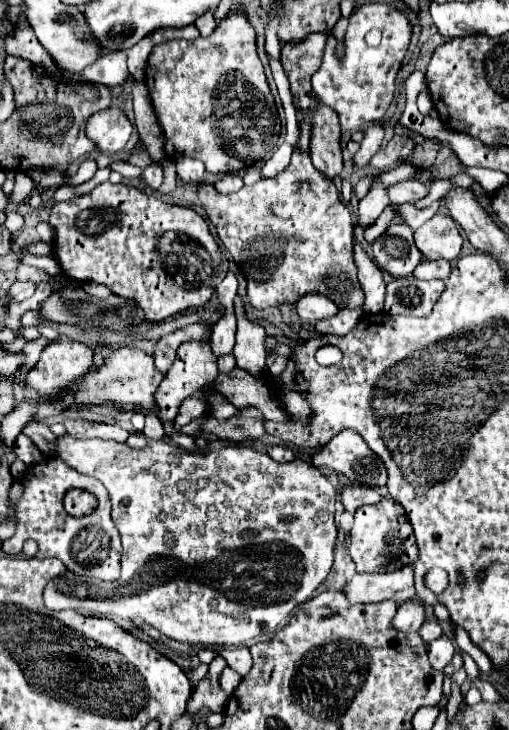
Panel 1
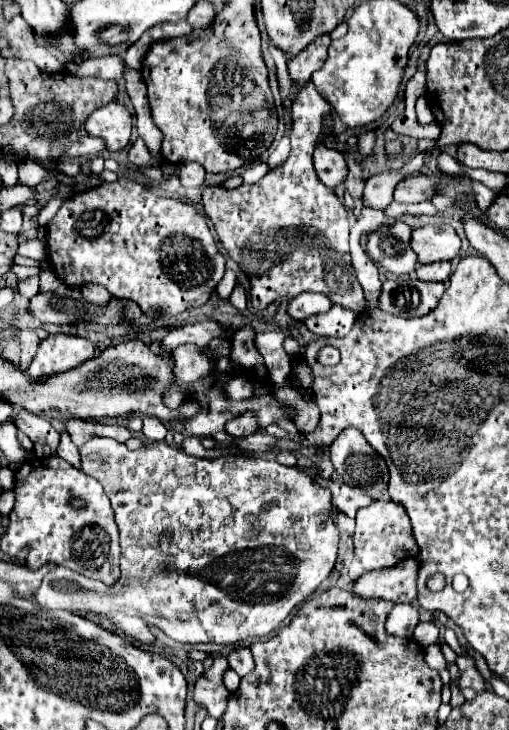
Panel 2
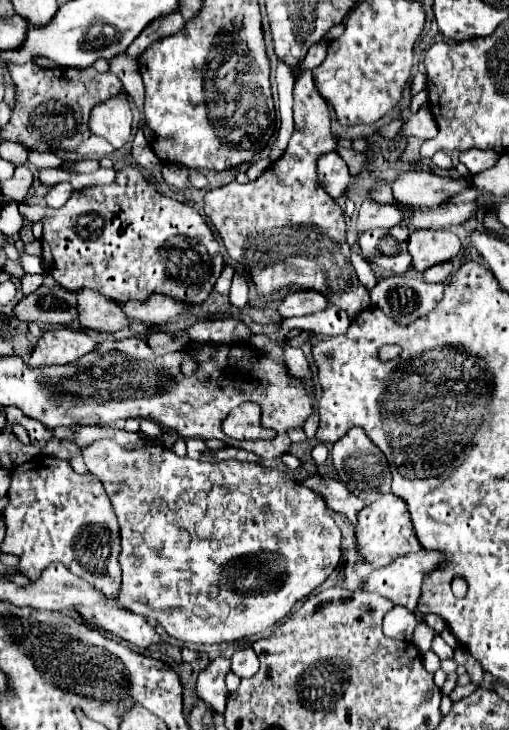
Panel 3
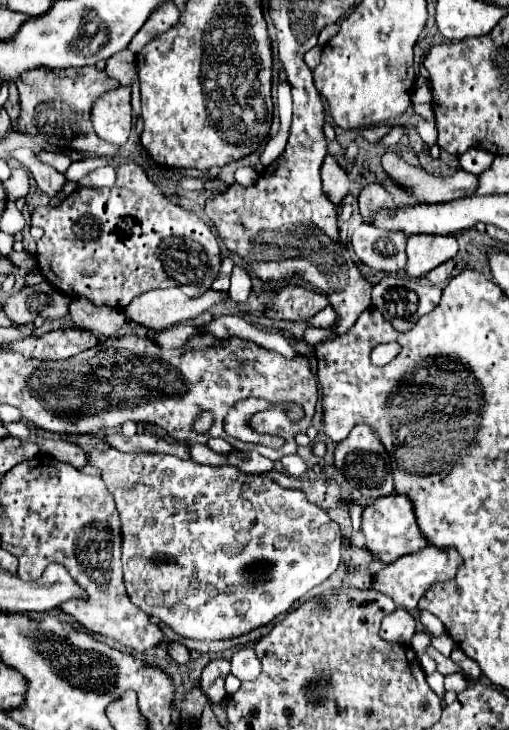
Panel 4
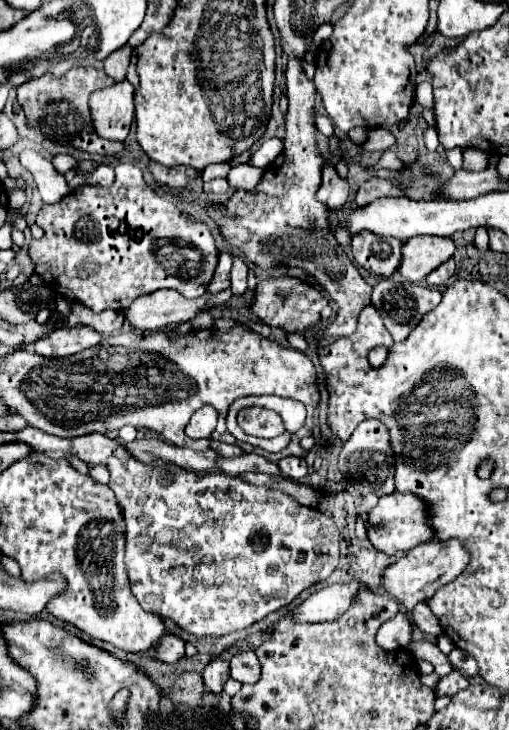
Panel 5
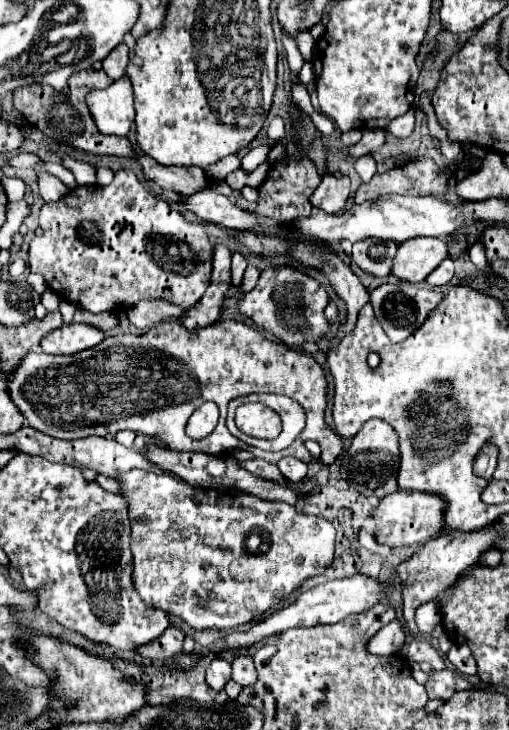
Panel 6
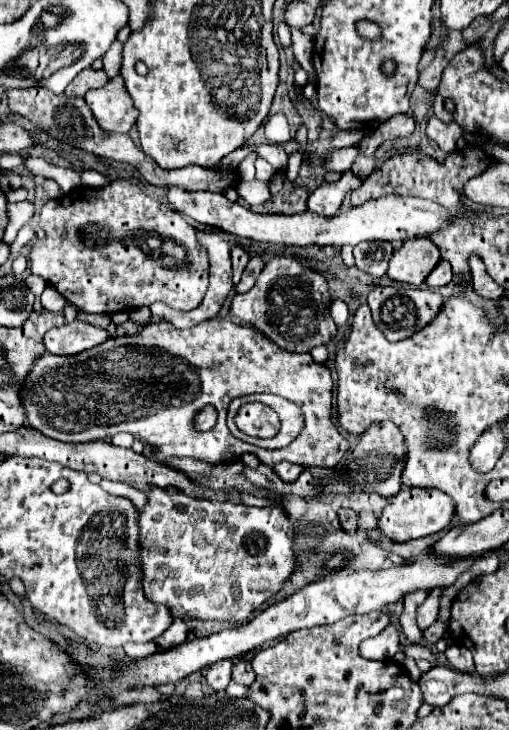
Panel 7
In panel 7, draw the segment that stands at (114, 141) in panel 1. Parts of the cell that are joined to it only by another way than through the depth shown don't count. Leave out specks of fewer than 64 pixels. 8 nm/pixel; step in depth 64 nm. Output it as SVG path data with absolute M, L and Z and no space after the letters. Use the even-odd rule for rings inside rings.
M120 76L110 78L102 88L90 90L86 94L86 104L106 132L128 134L128 130L136 124L138 110L134 108Z

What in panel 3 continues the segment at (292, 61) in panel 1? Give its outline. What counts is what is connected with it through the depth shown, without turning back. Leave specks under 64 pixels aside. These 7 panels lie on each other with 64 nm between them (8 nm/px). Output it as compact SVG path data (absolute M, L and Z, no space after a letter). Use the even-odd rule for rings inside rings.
M320 40L318 44L314 44L314 46L308 50L306 58L302 60L300 68L302 68L302 70L314 70L318 64L322 64L322 60L326 58L326 48L328 48L328 44L326 44L324 40Z

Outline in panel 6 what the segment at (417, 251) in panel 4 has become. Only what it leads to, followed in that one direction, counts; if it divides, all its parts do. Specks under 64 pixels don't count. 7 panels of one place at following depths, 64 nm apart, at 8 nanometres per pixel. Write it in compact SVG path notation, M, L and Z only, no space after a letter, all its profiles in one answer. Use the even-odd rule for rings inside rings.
M422 238L422 240L406 240L400 244L394 262L392 274L406 282L424 282L426 276L448 256L448 248L444 240L438 238Z

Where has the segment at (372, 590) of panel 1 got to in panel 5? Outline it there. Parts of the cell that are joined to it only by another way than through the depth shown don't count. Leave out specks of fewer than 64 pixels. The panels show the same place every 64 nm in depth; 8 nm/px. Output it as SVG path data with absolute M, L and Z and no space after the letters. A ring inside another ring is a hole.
M432 538L430 542L412 548L406 556L398 558L384 570L384 588L388 594L398 598L408 612L412 612L416 604L426 602L428 598L434 596L434 592L438 592L438 588L446 586L456 576L460 576L462 570L468 566L468 562L470 562L470 552L464 548L462 540Z

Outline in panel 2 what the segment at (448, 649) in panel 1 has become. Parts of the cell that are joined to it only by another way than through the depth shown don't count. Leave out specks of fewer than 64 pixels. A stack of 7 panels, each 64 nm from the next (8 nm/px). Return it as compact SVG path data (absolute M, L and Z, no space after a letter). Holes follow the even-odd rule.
M432 644L426 648L426 664L434 670L444 670L446 668L446 660L438 648L438 644Z

